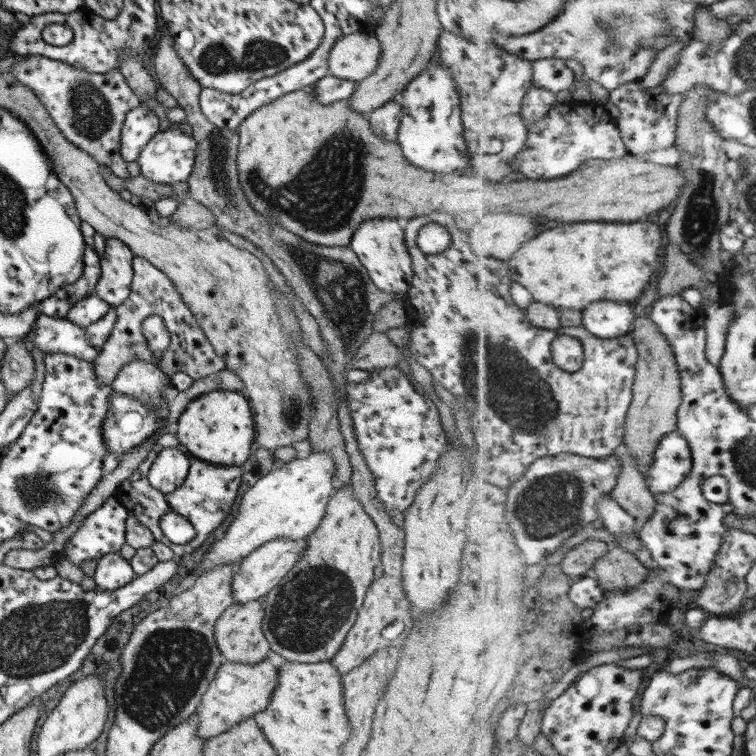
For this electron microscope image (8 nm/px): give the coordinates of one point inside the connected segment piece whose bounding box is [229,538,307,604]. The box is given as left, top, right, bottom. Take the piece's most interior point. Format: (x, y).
(257, 574)

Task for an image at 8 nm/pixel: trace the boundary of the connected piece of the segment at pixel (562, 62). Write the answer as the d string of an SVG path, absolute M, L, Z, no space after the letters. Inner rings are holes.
M541 59L535 61L533 64L534 71L534 85L537 88L545 89L547 92L555 94L561 94L563 92L571 91L573 89L573 70L567 67L567 61L565 59Z

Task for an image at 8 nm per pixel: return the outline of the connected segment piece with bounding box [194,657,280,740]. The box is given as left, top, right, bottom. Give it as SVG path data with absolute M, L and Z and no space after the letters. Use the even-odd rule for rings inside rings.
M265 657L255 664L225 661L218 666L215 677L200 696L198 707L194 710L198 718L197 732L203 739L217 736L230 726L236 725L255 714L259 714L269 702L280 666L274 666Z

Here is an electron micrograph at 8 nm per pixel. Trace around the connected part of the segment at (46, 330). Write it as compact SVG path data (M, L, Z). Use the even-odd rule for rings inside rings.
M38 314L33 324L34 335L27 341L26 335L21 338L23 348L27 346L40 350L42 354L63 353L71 357L92 362L99 352L93 349L84 335L84 327L69 322L67 318L51 318Z

